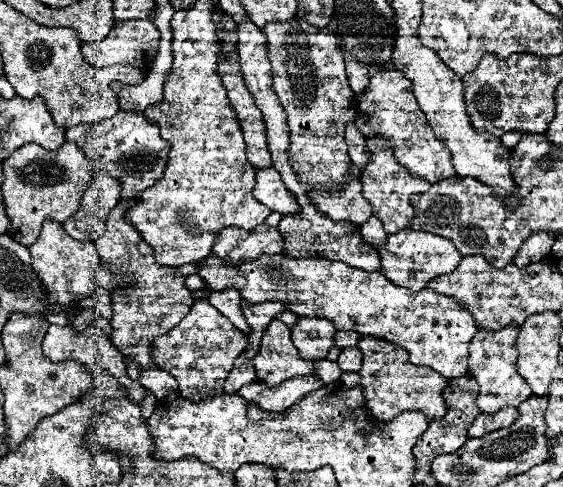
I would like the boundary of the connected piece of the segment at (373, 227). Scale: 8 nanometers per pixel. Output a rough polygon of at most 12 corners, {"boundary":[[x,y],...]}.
{"boundary":[[377,217],[361,225],[365,243],[381,249],[387,233]]}

